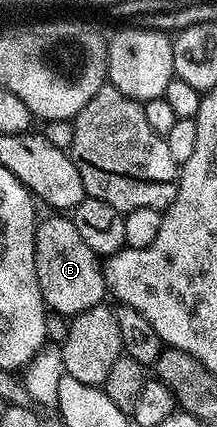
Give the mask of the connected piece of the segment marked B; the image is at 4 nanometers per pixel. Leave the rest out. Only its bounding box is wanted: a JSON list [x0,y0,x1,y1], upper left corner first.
[35,213,108,317]

